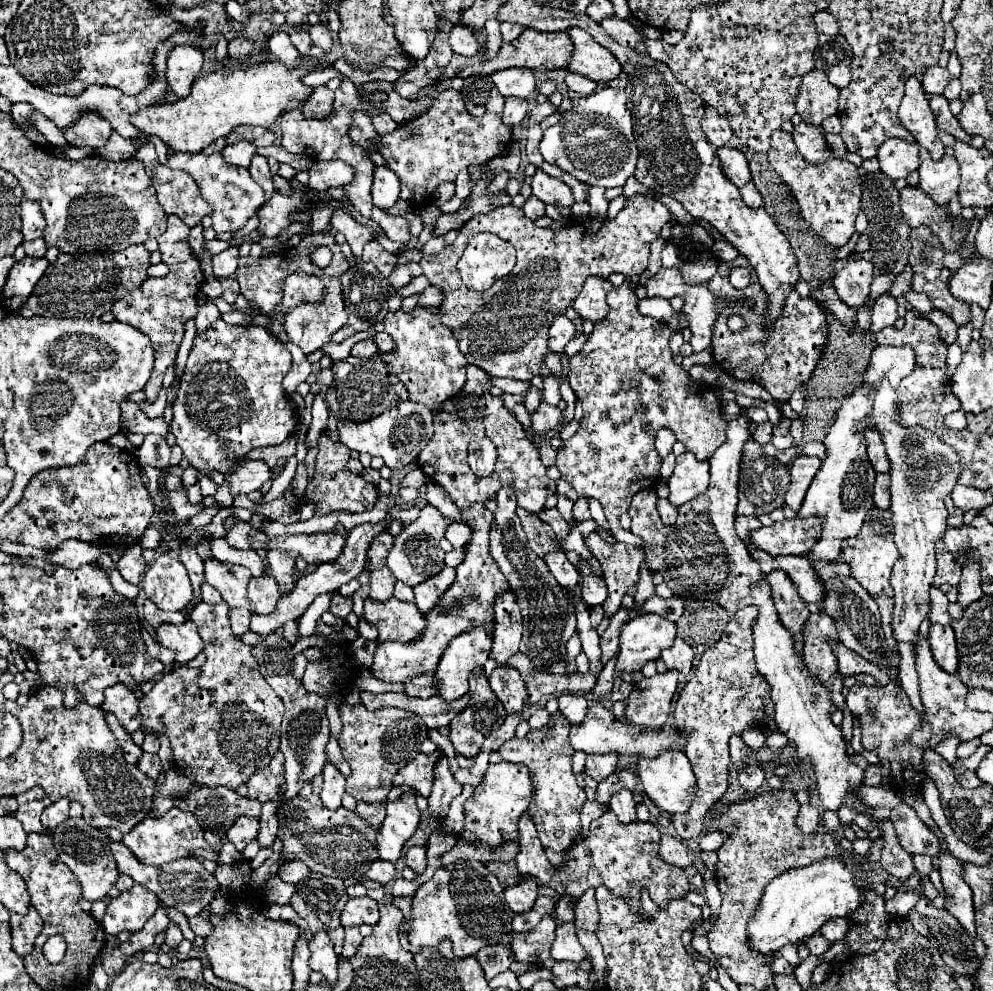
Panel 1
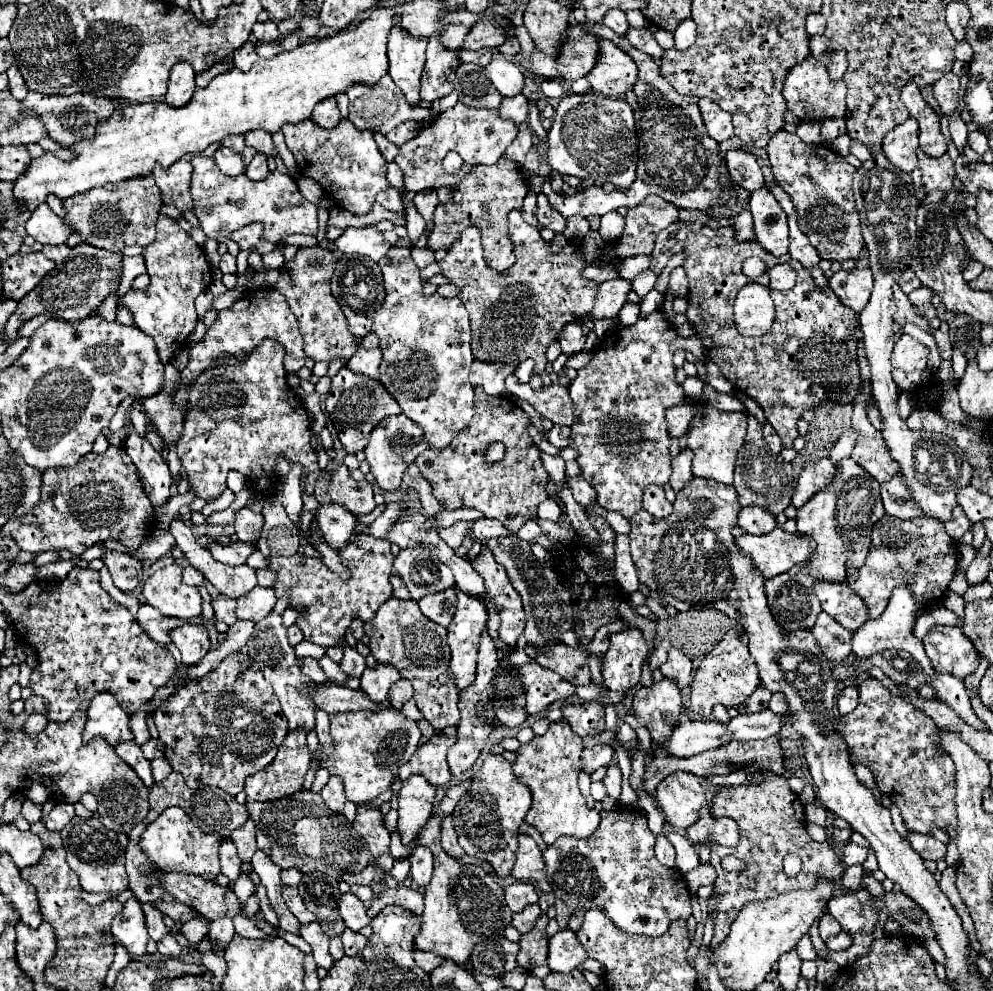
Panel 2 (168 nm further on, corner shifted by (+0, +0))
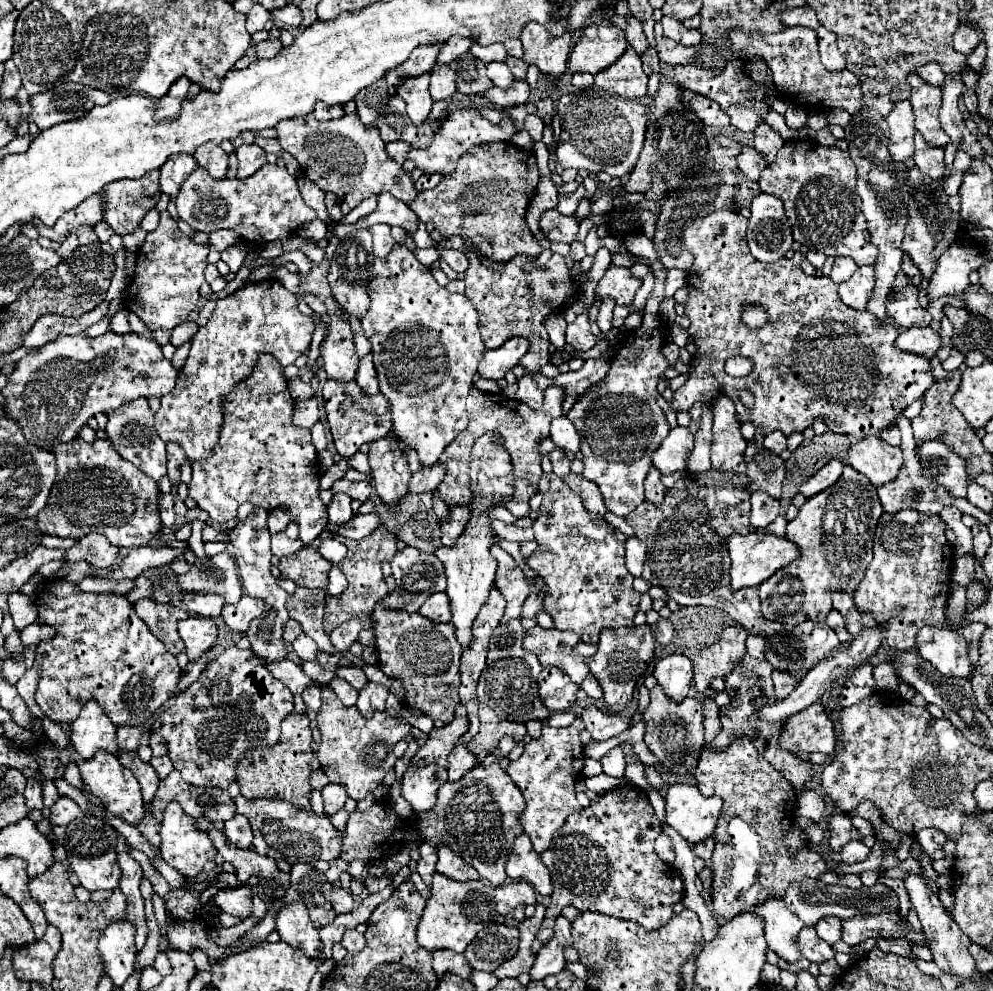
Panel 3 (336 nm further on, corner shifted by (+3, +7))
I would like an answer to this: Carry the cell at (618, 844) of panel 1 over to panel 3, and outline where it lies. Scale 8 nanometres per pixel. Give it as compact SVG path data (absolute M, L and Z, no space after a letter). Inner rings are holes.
M620 785L590 801L582 813L570 815L566 825L554 833L550 847L540 855L550 871L554 891L536 937L546 943L552 937L556 917L568 905L634 921L646 929L670 923L672 905L682 901L684 883L680 871L660 861L654 851L654 841L660 833L660 821L646 793L634 785Z

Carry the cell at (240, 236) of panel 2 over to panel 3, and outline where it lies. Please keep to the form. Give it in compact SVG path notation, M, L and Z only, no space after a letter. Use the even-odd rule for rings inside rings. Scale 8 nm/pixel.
M220 229L220 231L214 231L210 235L210 245L216 247L218 251L224 251L226 247L240 245L240 243L242 243L242 237L236 235L236 231L230 231L230 229Z

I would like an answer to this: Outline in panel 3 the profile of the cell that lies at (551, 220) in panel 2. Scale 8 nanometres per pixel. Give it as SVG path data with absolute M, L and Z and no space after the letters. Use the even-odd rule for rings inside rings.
M548 209L540 217L540 229L550 241L572 243L578 231L578 221L574 215L562 215L558 209Z

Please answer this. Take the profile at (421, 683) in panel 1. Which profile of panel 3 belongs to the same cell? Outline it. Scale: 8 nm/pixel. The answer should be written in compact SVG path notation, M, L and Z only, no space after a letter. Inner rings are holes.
M382 603L372 611L374 617L374 637L378 651L378 665L388 677L402 679L406 687L406 705L420 709L430 719L442 719L450 723L454 719L454 711L460 705L458 685L460 685L460 655L462 647L454 637L454 625L450 623L434 623L420 613L406 611L390 611L384 609Z

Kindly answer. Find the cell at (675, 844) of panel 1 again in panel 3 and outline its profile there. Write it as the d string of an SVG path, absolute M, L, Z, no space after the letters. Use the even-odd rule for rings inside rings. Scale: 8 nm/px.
M664 833L656 839L656 853L664 863L672 863L674 861L674 849L672 849L672 841L670 837L666 837Z

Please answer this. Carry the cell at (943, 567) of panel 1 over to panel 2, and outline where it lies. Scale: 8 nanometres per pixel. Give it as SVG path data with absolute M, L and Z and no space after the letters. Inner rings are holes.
M885 514L881 522L873 526L871 552L865 564L859 570L849 570L847 584L857 596L863 598L863 602L869 608L869 616L879 618L901 574L914 576L910 586L911 591L919 606L923 606L921 610L927 610L931 606L941 604L955 572L957 572L957 542L945 532L945 524L941 520L927 516L913 520L899 520Z

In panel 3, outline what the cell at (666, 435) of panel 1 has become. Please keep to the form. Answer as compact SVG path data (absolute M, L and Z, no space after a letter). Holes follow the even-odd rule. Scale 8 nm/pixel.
M714 211L702 219L696 219L686 227L682 241L684 247L694 257L688 271L688 301L686 317L690 319L688 333L696 343L698 351L690 363L690 379L674 391L670 401L672 411L688 411L696 401L712 403L718 393L726 393L738 411L740 421L752 421L762 429L764 435L780 429L786 437L794 431L804 431L812 425L814 417L820 417L830 431L848 433L854 439L866 435L878 435L896 415L906 409L914 399L922 397L926 389L936 381L930 373L926 357L904 353L894 349L894 339L898 329L892 323L878 323L868 311L854 311L842 303L838 297L838 287L830 277L806 275L800 267L802 255L796 251L790 259L780 259L774 263L762 263L750 255L746 245L748 219L736 211ZM760 303L768 311L768 323L756 331L750 331L740 321L740 305ZM742 355L752 359L754 369L744 379L728 377L724 363L728 357ZM750 389L754 395L754 407L744 407L740 403L738 391Z

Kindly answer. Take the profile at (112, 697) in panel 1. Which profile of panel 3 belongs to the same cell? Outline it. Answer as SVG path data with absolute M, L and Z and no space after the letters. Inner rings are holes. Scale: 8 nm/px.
M94 699L82 707L78 719L72 723L72 743L84 759L92 757L98 749L106 749L116 755L116 727L110 723L106 709L94 703Z

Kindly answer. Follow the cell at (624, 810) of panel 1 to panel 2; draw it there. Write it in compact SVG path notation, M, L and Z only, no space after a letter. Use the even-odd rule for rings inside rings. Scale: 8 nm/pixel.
M611 764L611 766L607 768L605 778L603 778L609 796L613 796L613 798L619 798L619 796L621 796L621 778L623 778L623 776L621 776L619 766L617 766L617 764Z

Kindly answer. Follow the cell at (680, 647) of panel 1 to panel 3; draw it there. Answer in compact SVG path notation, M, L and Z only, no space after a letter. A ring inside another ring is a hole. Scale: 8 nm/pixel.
M680 653L666 655L658 659L654 667L654 677L672 701L682 701L692 685L692 661Z

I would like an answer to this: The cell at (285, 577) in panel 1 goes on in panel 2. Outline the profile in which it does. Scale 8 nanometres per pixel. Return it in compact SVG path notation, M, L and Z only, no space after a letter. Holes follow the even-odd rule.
M353 534L353 538L349 538L349 544L339 550L339 556L351 574L347 580L341 580L337 574L333 574L319 558L305 556L303 552L291 558L269 558L271 568L279 574L279 580L275 584L277 598L281 598L283 590L291 598L293 608L305 608L305 616L299 618L297 626L303 630L305 640L311 640L323 648L341 646L341 638L349 630L353 618L359 618L361 622L371 620L377 608L391 598L389 576L395 556L391 554L389 542L383 538L373 538L369 534ZM313 570L319 572L313 576Z

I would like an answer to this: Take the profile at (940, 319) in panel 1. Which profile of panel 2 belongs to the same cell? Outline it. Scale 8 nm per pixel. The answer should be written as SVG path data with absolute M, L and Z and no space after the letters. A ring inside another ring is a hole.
M941 322L939 330L935 330L935 342L937 342L937 348L939 348L939 354L943 360L949 360L951 358L951 342L949 342L949 336L947 336L947 330L949 326L945 322Z

